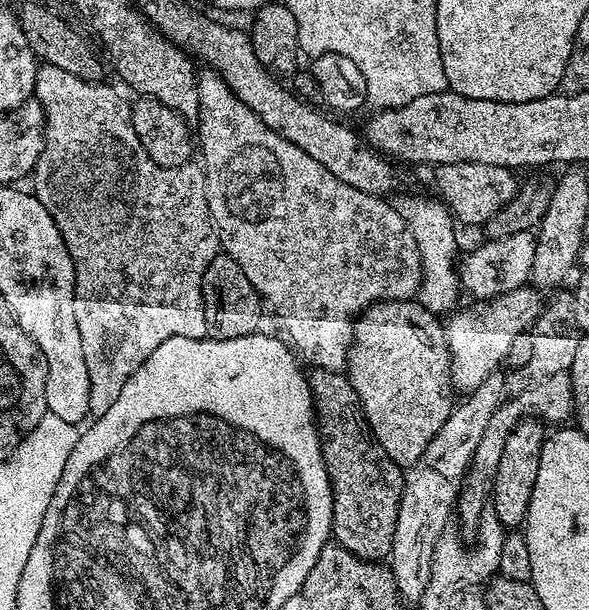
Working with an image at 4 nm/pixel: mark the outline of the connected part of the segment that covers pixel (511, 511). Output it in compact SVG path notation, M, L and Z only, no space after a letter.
M536 418L521 420L507 434L491 489L492 515L506 529L517 530L524 525L531 502L531 490L535 490L535 478L539 478L539 454L545 445L546 435L546 425Z

